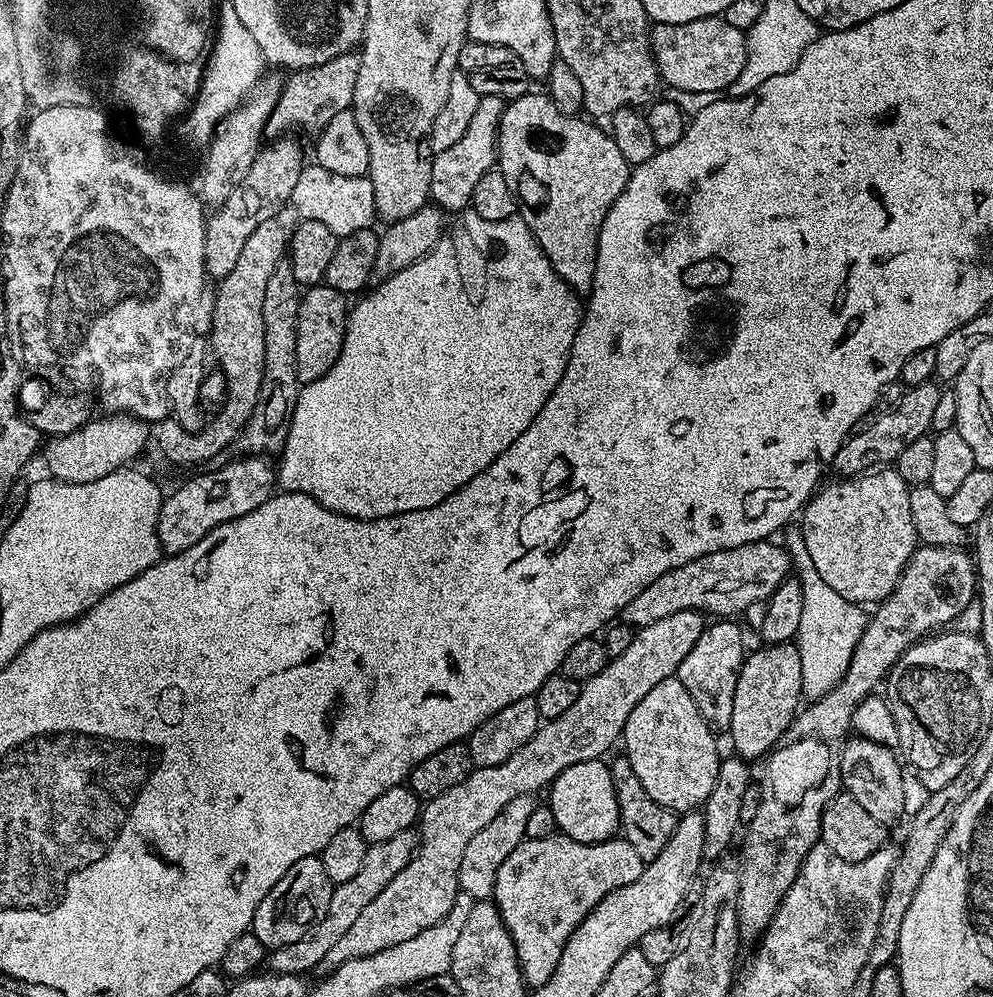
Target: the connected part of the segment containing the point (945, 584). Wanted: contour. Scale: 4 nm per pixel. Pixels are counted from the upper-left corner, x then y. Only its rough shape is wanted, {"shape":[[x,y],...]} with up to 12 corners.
{"shape":[[917,547],[836,691],[767,757],[743,833],[741,941],[764,935],[842,792],[856,704],[977,599],[963,547]]}

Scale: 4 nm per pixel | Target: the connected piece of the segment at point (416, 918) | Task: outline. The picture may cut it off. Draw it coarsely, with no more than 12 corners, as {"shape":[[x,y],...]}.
{"shape":[[705,613],[633,635],[578,699],[498,766],[421,807],[416,855],[315,971],[450,914],[466,842],[502,806],[601,759],[675,677]]}

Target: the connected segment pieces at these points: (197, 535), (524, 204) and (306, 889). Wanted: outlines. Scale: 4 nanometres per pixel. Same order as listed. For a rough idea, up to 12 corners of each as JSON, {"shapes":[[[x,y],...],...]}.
{"shapes":[[[245,455],[163,497],[165,553],[274,495],[271,459]],[[529,90],[498,171],[550,266],[592,290],[630,165],[611,135]],[[319,856],[298,858],[262,898],[265,949],[298,942],[330,906]]]}

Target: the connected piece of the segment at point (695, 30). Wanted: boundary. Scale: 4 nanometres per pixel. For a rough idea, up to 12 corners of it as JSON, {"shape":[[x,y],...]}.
{"shape":[[723,15],[653,23],[669,88],[724,92],[746,66],[745,29]]}

